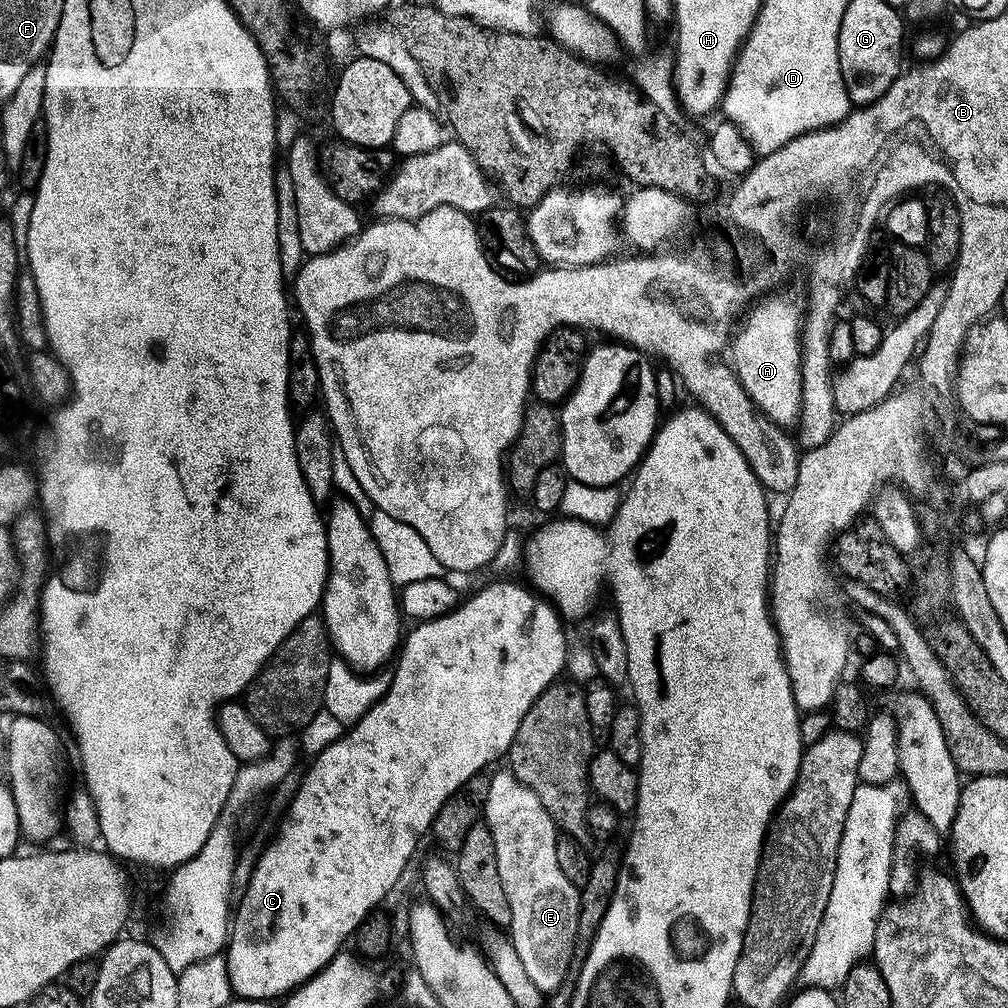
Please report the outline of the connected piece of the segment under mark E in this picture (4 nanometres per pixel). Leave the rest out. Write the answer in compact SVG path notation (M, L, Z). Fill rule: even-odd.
M510 770L503 771L492 774L489 779L483 819L491 830L499 878L502 880L506 898L510 901L511 922L508 925L508 935L530 980L540 992L551 994L569 977L573 967L571 958L578 940L580 890L562 873L558 858L555 857L559 840L558 826L550 818L543 802L532 788L519 782Z

